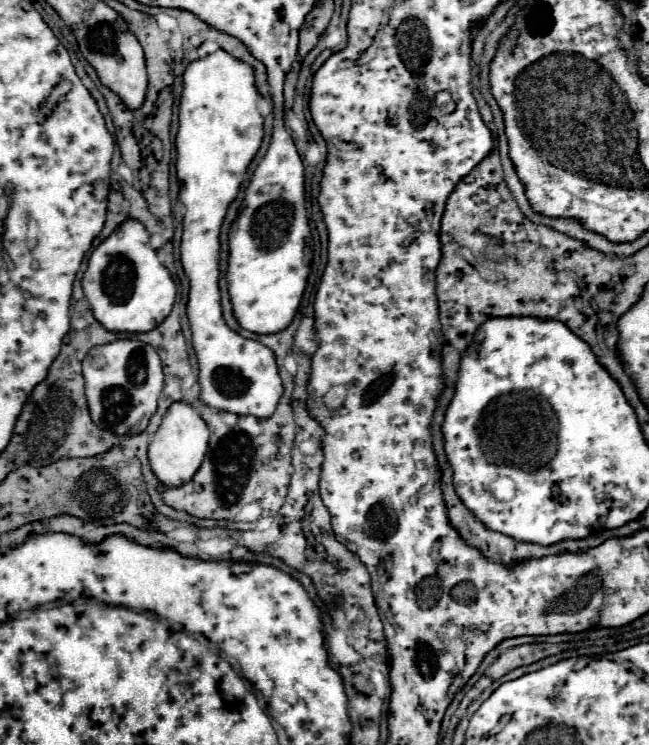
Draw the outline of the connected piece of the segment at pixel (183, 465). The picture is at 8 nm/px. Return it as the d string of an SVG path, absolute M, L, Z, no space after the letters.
M174 403L166 411L160 429L156 431L150 447L148 447L148 459L152 473L164 487L180 487L192 481L194 473L202 465L202 459L208 449L208 425L202 421L202 417L186 403Z

